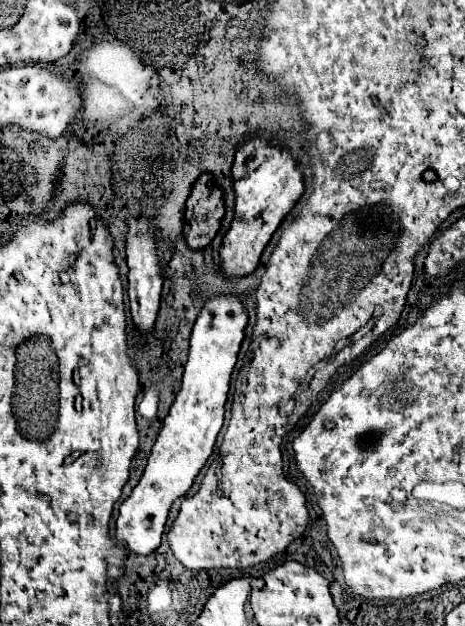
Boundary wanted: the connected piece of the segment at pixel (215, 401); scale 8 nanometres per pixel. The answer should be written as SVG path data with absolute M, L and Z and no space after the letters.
M215 295L205 301L193 325L189 361L185 365L181 391L163 421L137 487L121 503L117 517L117 541L125 543L137 555L149 555L159 547L171 503L189 491L193 479L213 453L215 439L223 425L223 405L227 401L229 381L245 337L247 321L247 311L239 297Z

